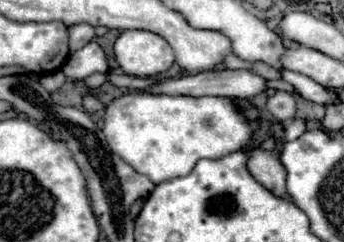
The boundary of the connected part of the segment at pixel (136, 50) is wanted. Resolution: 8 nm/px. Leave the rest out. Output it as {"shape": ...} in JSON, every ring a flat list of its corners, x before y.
{"shape":[[141,29,123,31,117,37,113,51,119,67,127,75,135,75,135,77,161,75,175,61,173,49,163,37]]}

